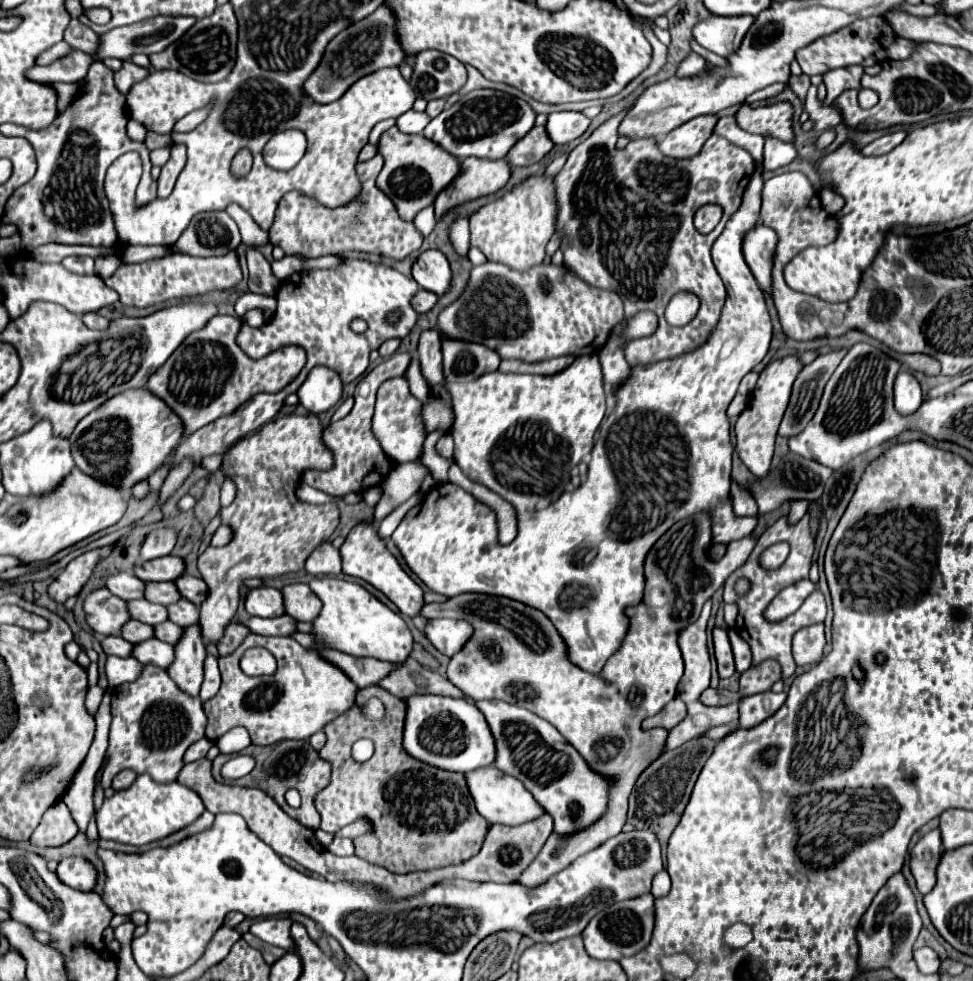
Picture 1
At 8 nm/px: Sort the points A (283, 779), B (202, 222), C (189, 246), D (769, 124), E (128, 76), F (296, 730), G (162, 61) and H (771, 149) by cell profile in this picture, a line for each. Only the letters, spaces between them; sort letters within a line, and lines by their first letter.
A
B C
D
E
F
G
H

